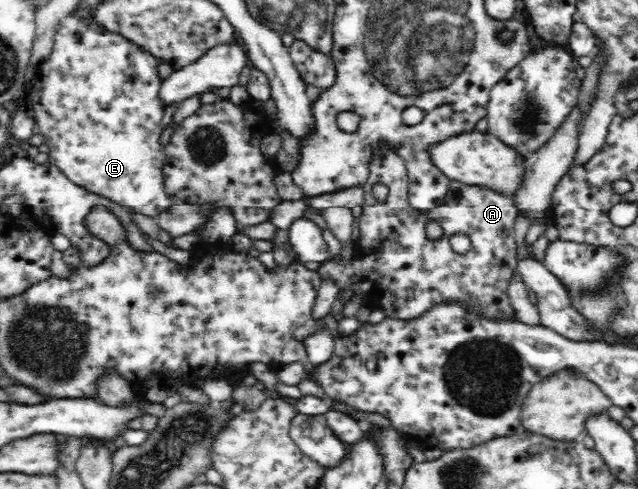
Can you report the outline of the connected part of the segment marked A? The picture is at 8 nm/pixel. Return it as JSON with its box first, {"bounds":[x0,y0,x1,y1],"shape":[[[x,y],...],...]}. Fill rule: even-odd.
{"bounds":[318,137,517,318],"shape":[[[384,137],[378,139],[372,150],[370,162],[376,163],[376,183],[386,185],[388,195],[384,201],[378,202],[377,200],[376,205],[363,209],[359,225],[360,237],[353,244],[354,254],[351,260],[342,261],[336,257],[331,261],[322,262],[318,273],[321,276],[338,278],[340,291],[344,291],[345,299],[348,299],[354,292],[362,292],[362,295],[366,297],[365,303],[376,309],[384,309],[386,317],[390,318],[417,316],[430,304],[444,298],[462,298],[470,306],[486,314],[513,317],[507,289],[517,267],[517,250],[515,249],[517,213],[510,195],[482,184],[450,180],[443,204],[426,212],[420,212],[409,204],[405,158],[397,153],[392,142]],[[431,219],[440,223],[444,230],[444,235],[435,241],[428,239],[426,235],[425,225]],[[455,234],[466,234],[472,241],[472,248],[466,253],[454,252],[448,242],[449,238]]]}

